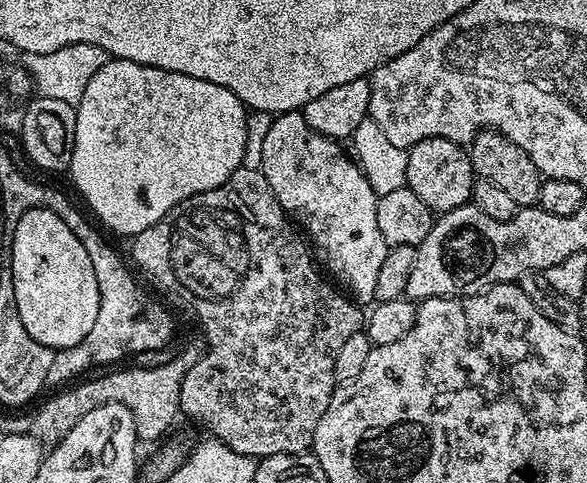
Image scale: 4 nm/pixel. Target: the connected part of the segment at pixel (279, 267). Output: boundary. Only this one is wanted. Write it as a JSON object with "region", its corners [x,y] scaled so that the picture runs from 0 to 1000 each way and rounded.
{"region":[[[409,346],[397,354],[397,362],[390,362],[390,371],[383,371],[383,379],[376,379],[376,387],[363,387],[356,395],[337,400],[302,420],[302,429],[295,429],[274,453],[267,453],[261,470],[247,470],[247,478],[228,484],[225,499],[230,501],[223,507],[221,538],[225,542],[230,538],[237,547],[235,563],[239,567],[244,563],[254,580],[266,582],[274,596],[293,598],[308,621],[320,623],[346,654],[346,681],[353,687],[354,702],[361,706],[361,714],[353,725],[349,720],[344,725],[339,749],[319,770],[308,793],[307,857],[313,865],[319,861],[322,870],[334,872],[339,880],[348,880],[359,894],[354,899],[365,911],[383,917],[383,925],[436,950],[458,942],[520,938],[532,928],[540,876],[547,876],[547,859],[554,859],[554,843],[560,843],[564,816],[574,803],[567,776],[567,752],[574,743],[574,727],[581,727],[581,710],[588,710],[588,702],[595,702],[598,689],[613,687],[622,665],[620,642],[612,642],[617,638],[610,629],[593,621],[562,580],[550,582],[552,567],[540,555],[525,501],[511,489],[506,474],[503,484],[501,472],[504,474],[504,468],[492,455],[491,443],[482,439],[479,420],[465,404],[465,387],[458,387],[448,356],[441,350]]]}

